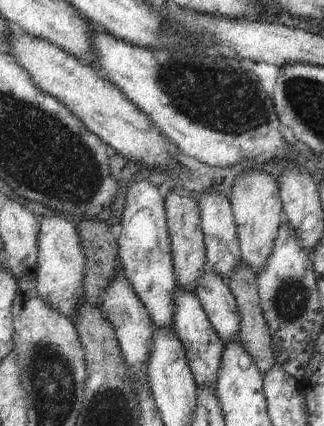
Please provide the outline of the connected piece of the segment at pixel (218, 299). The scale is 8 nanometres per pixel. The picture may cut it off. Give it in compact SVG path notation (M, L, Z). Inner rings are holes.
M209 268L194 288L224 344L239 342L241 333L239 304L227 283L223 276Z

